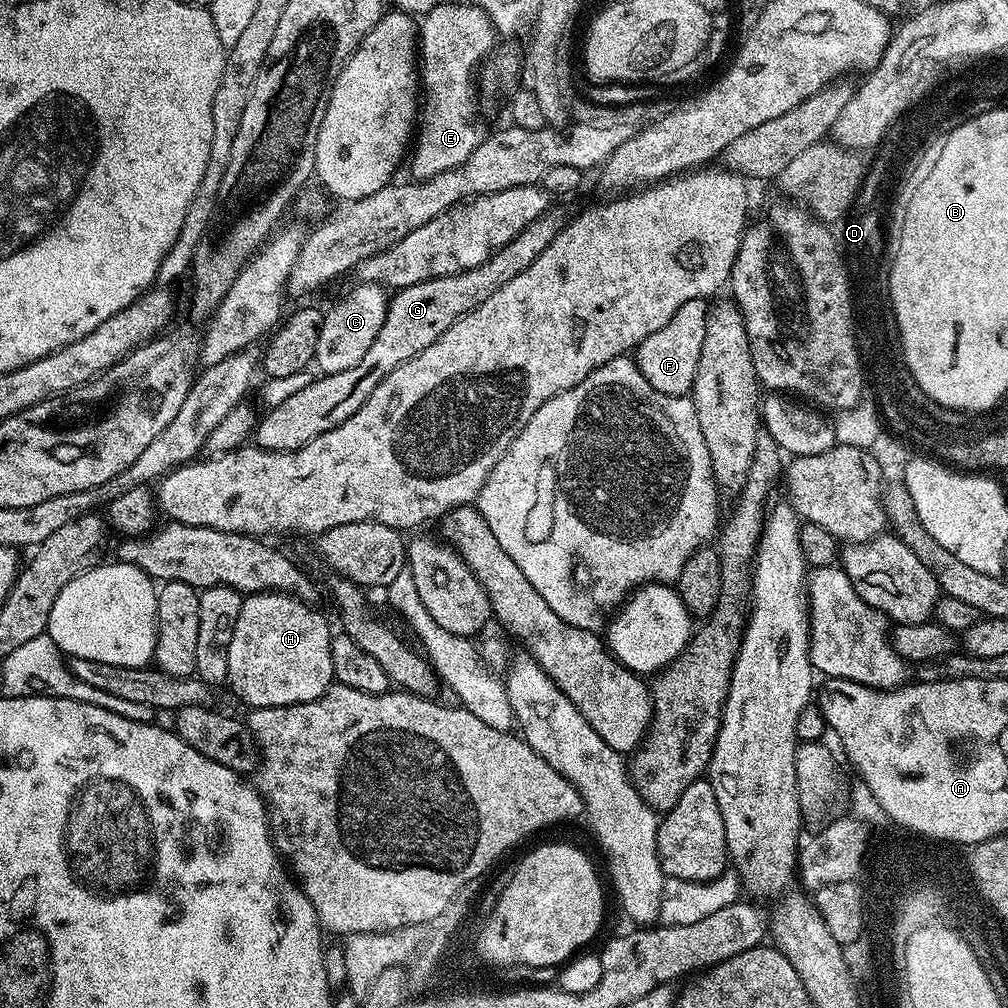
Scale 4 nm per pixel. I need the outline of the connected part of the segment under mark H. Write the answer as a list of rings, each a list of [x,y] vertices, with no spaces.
[[[282,592],[245,595],[242,610],[238,610],[238,622],[234,622],[234,638],[230,638],[228,684],[238,699],[248,703],[249,709],[314,702],[332,687],[334,662],[330,658],[330,646],[334,632],[328,629],[327,618],[312,608],[315,607],[311,603]]]

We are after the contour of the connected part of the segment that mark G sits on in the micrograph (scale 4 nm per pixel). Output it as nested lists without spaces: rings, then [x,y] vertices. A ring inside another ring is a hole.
[[[551,207],[480,266],[397,289],[389,299],[382,328],[378,330],[373,345],[366,350],[365,357],[358,365],[350,370],[318,376],[318,379],[302,385],[297,392],[290,393],[285,400],[278,401],[265,416],[263,413],[257,419],[254,429],[255,447],[264,448],[268,452],[293,452],[306,446],[326,430],[342,426],[342,422],[346,422],[346,418],[350,418],[350,414],[357,412],[362,402],[366,402],[366,398],[374,394],[374,386],[378,386],[391,370],[396,370],[402,362],[432,345],[454,322],[480,306],[495,291],[510,282],[510,279],[528,269],[535,258],[549,248],[550,242],[565,222],[563,210]]]

